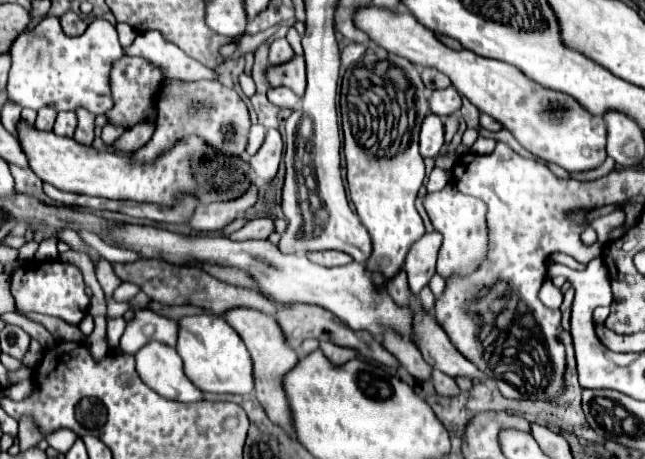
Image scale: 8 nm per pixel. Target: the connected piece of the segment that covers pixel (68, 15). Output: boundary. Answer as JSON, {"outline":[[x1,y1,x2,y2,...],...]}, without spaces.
{"outline":[[67,10,59,20,61,20,63,30,65,30,69,36,79,36,79,34,83,34,85,28,87,28,85,20,81,20,73,10]]}

